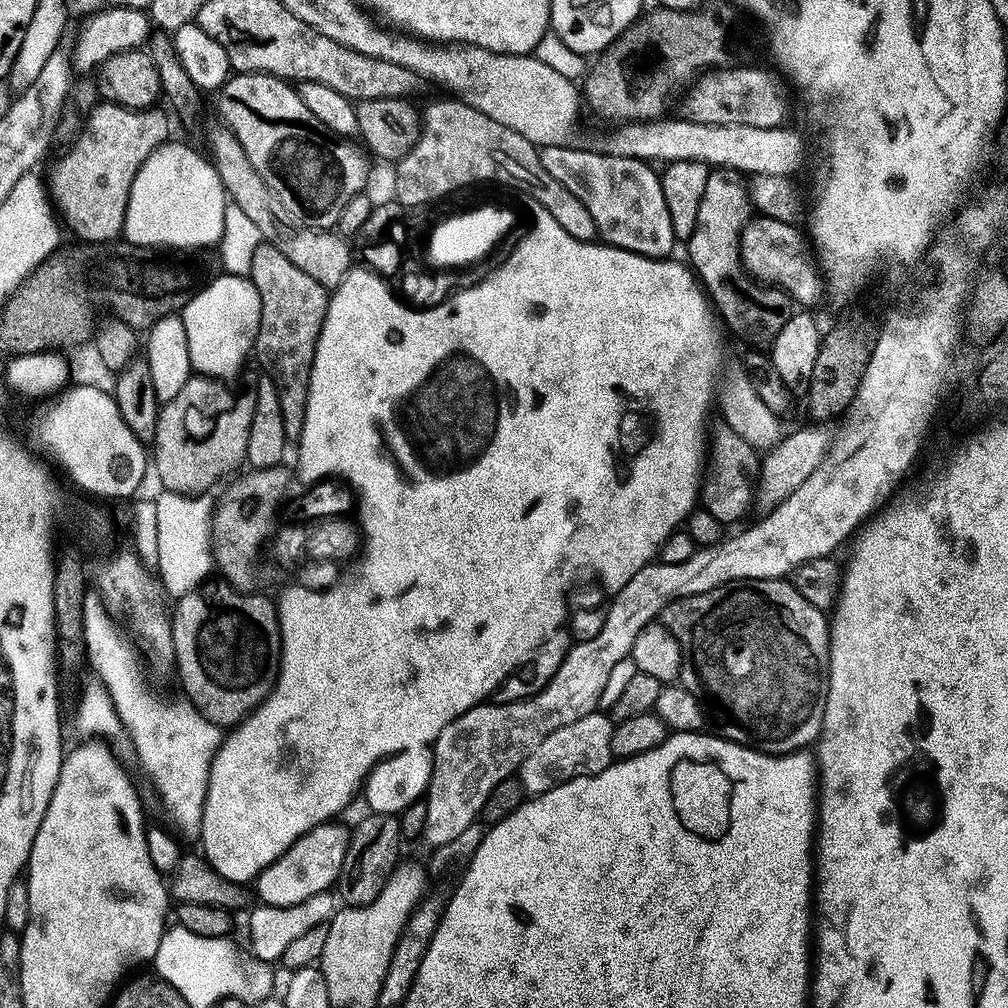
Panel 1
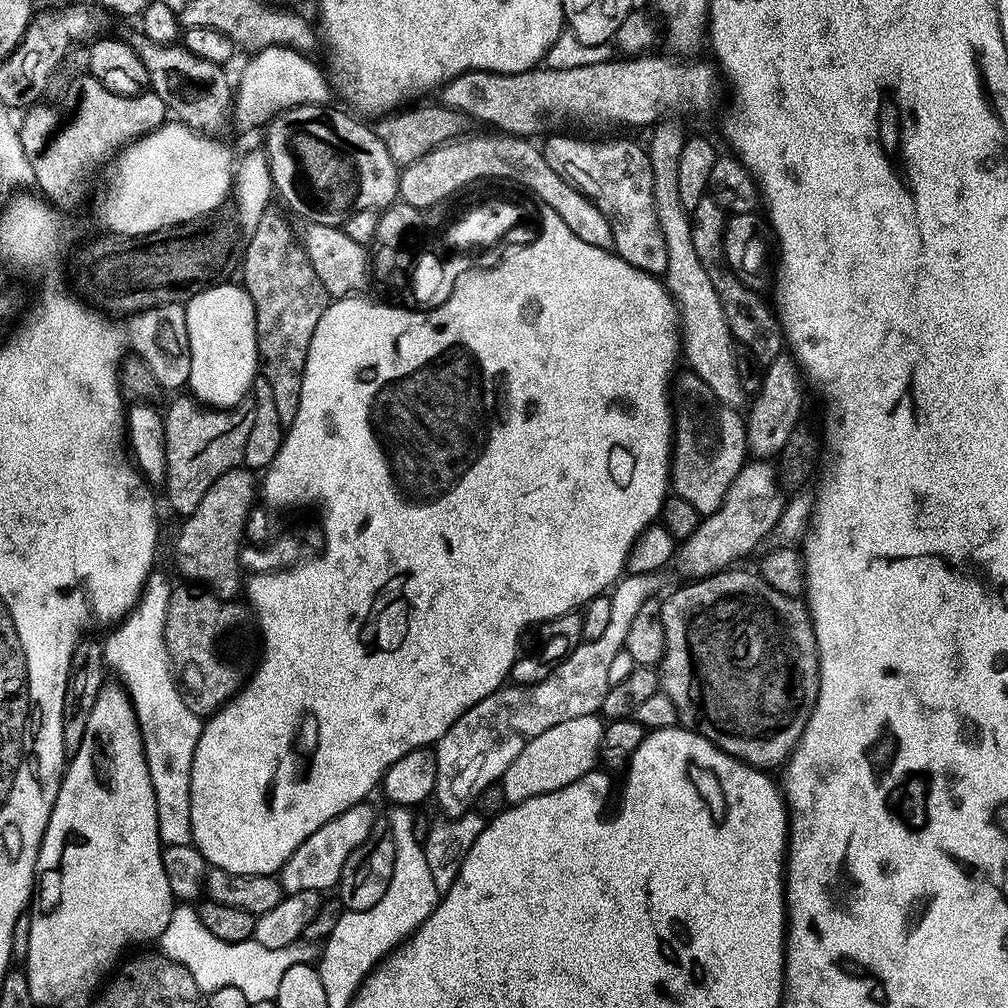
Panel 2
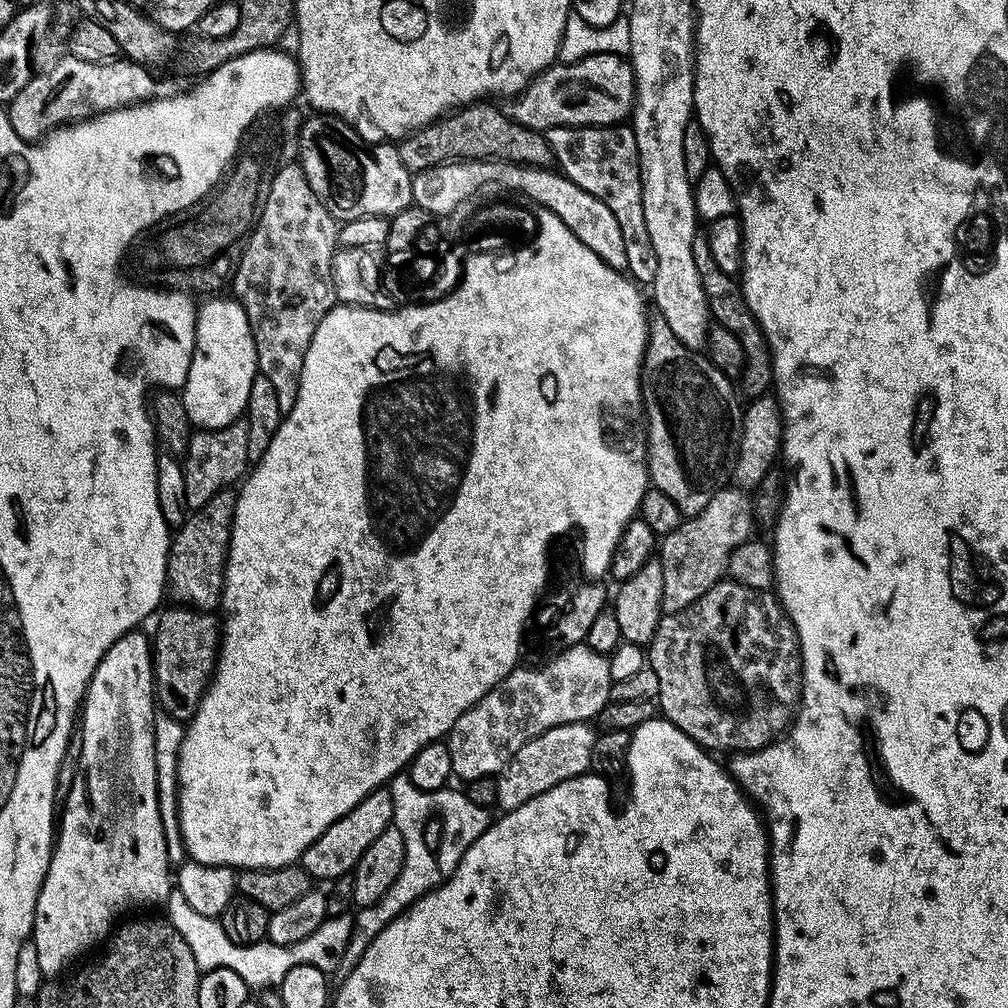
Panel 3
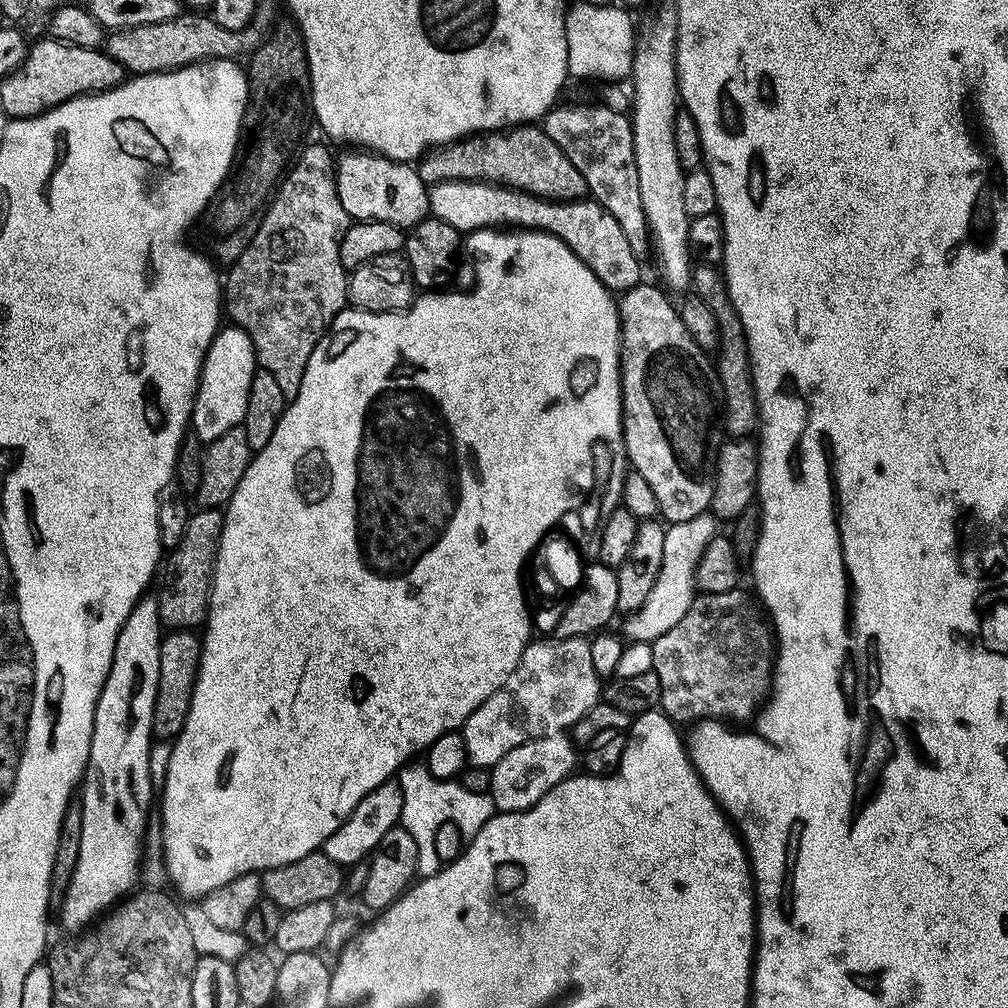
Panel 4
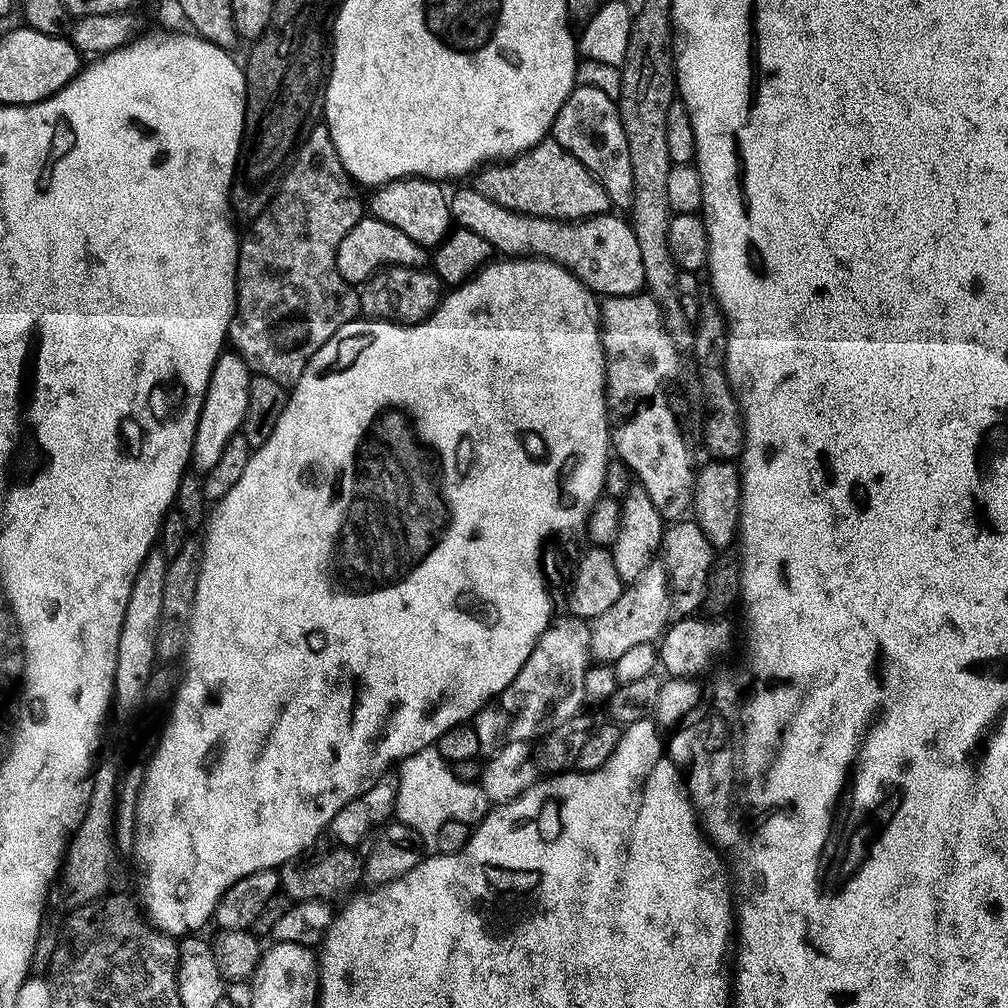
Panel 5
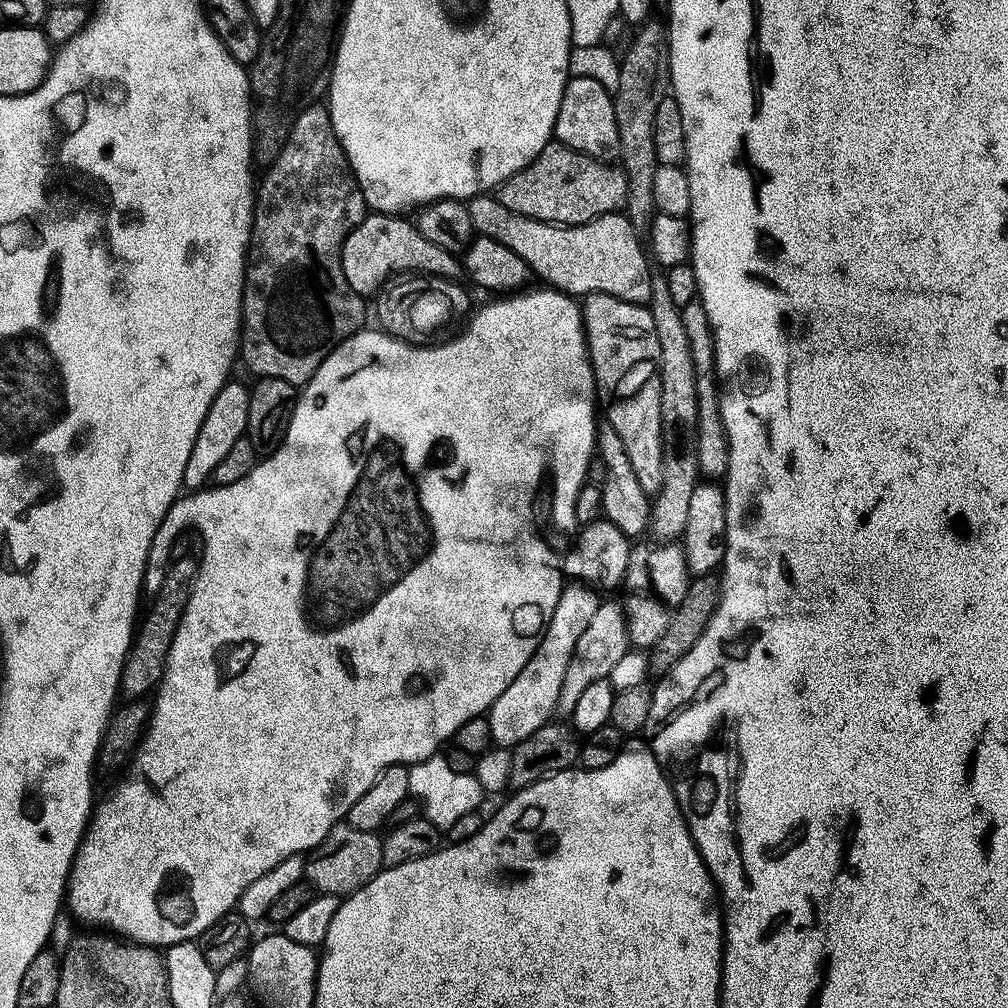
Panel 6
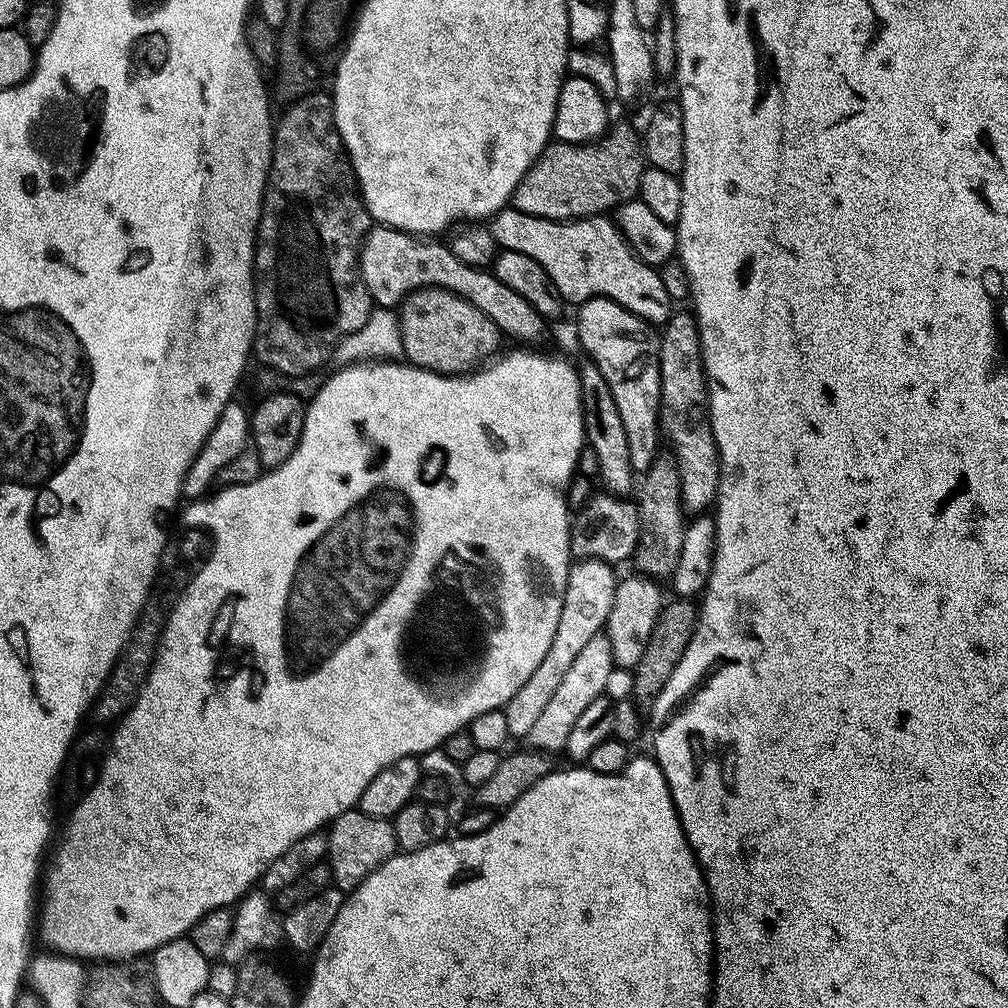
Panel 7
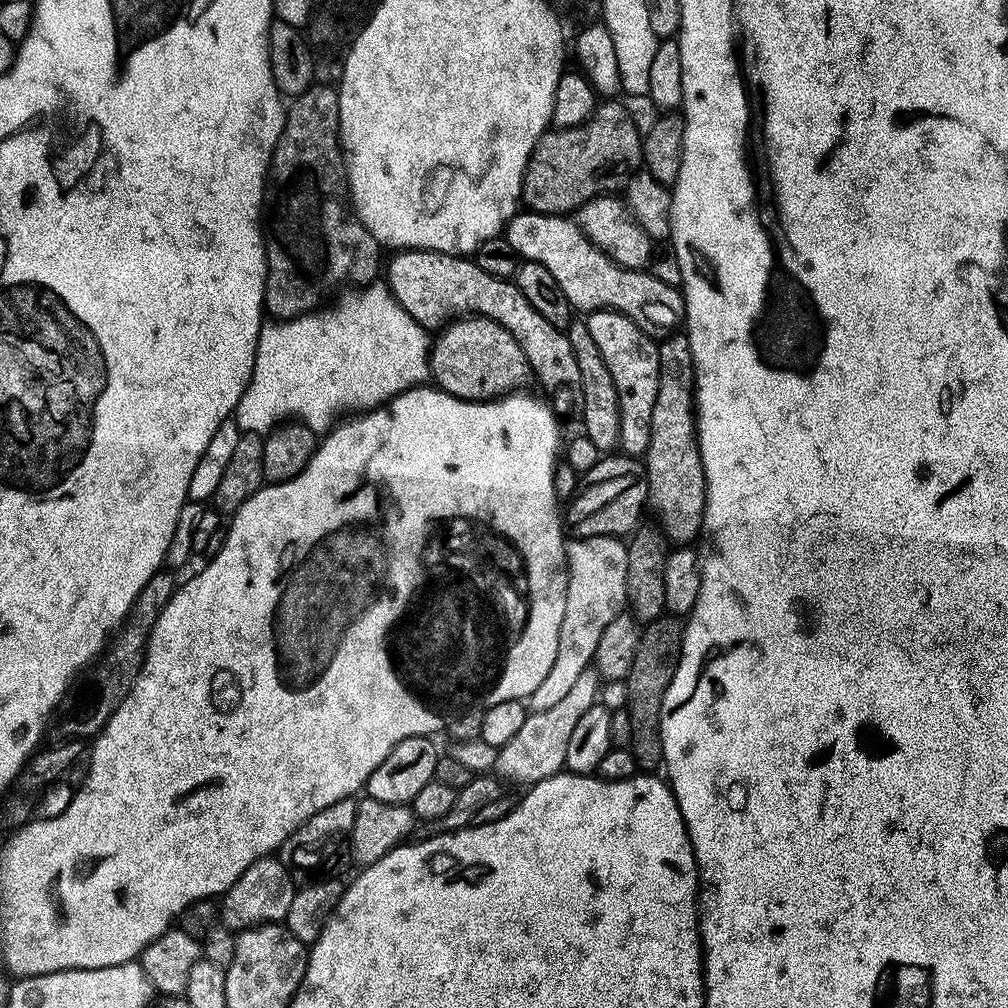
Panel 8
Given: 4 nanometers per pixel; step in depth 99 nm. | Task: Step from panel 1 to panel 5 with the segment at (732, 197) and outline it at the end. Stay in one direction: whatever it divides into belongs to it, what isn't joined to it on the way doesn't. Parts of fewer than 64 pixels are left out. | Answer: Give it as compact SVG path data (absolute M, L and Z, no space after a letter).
M709 303L694 321L694 335L692 338L691 355L696 355L696 364L700 367L700 380L704 383L704 396L708 399L708 417L704 420L704 444L708 447L708 456L717 460L735 461L744 450L744 418L740 415L740 403L732 393L725 376L726 361L728 358L728 322L721 312L719 304Z

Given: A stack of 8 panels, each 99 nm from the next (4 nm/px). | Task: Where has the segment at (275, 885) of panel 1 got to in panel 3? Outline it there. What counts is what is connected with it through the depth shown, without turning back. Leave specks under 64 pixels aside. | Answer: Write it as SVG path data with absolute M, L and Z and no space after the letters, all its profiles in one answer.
M387 787L375 788L369 796L362 798L350 814L338 818L334 826L327 828L321 836L305 850L298 864L303 868L313 881L336 881L340 876L347 876L355 869L357 862L366 854L366 849L374 843L374 838L382 834L382 830L393 827L392 815L394 814L394 802Z

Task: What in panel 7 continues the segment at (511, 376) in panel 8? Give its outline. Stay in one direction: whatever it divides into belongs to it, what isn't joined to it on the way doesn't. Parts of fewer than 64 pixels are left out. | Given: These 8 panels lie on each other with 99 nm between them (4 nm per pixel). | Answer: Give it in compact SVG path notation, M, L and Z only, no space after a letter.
M420 288L411 292L398 305L398 319L403 359L427 372L440 372L444 376L463 374L491 361L501 351L500 327L486 318L478 306L445 288Z

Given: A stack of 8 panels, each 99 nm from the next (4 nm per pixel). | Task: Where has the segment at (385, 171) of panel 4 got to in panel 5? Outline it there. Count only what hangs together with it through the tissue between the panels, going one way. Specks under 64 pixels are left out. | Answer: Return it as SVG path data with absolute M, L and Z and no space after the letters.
M406 176L403 180L391 180L388 184L379 185L376 192L366 204L367 211L376 220L390 222L398 226L402 234L414 238L426 250L435 249L449 236L454 221L450 211L450 196L443 192L435 180L425 180L418 176Z

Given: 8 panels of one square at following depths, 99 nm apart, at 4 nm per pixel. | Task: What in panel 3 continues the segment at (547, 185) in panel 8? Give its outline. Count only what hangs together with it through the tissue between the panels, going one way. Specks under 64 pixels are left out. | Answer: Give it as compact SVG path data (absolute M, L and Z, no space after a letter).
M495 103L465 104L463 108L449 112L417 132L409 132L398 144L402 166L413 174L457 160L499 160L510 164L528 164L531 168L549 167L553 158L547 135L514 122L507 111L500 109L499 112L492 104Z

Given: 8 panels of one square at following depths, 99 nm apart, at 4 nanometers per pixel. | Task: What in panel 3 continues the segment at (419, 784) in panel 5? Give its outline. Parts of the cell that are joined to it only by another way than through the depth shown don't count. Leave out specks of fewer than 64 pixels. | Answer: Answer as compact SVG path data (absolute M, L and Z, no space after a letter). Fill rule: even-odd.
M406 772L389 780L388 789L394 802L393 827L402 834L406 853L398 877L386 894L374 906L359 909L355 913L353 936L346 950L343 963L351 966L365 952L366 946L394 918L398 917L418 898L425 896L439 885L443 878L451 876L457 869L466 850L487 830L492 821L491 811L470 801L465 791L443 788L438 791L424 791L414 786ZM432 818L439 818L443 834L439 849L432 851L424 841L424 828Z

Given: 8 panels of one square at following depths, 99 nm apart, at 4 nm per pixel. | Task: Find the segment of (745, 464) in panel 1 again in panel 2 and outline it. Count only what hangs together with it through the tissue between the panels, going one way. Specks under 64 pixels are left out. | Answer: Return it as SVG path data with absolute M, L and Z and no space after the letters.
M688 374L684 380L684 405L674 412L674 427L672 430L672 462L670 465L670 488L677 492L694 511L700 512L701 517L709 516L726 498L734 478L741 472L749 459L748 430L746 420L737 409L729 404L723 404L695 374Z

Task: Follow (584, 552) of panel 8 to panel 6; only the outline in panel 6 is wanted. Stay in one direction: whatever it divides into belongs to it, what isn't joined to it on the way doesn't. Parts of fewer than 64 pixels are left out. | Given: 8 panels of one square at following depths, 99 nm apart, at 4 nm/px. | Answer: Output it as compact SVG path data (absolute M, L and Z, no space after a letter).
M565 583L558 606L554 606L554 614L548 620L548 627L544 629L530 662L522 666L518 678L514 678L514 682L510 682L510 686L506 686L506 690L502 690L502 694L498 694L498 698L494 698L488 707L486 719L495 747L511 750L518 742L530 738L534 730L553 719L574 646L578 646L578 637L586 631L590 618L594 618L594 610L598 610L602 602L601 597L596 596L599 595L586 584Z

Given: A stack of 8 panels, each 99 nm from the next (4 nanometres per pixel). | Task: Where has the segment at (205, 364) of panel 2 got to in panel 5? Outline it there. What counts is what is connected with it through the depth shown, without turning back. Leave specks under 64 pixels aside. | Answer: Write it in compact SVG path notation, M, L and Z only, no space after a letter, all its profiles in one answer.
M235 352L221 353L212 371L210 386L207 388L203 408L200 411L195 438L192 443L191 465L199 473L208 472L218 462L219 455L226 448L227 442L239 433L243 427L246 403L249 402L249 382L252 373L245 362Z

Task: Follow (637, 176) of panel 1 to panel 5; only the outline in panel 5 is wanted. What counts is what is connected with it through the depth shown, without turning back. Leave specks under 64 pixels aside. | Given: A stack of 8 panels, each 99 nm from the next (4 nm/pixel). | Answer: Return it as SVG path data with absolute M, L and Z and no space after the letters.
M577 85L559 108L550 136L590 170L593 178L606 190L613 209L631 209L634 166L630 166L630 146L626 146L626 130L622 130L620 109L615 101L598 88Z

